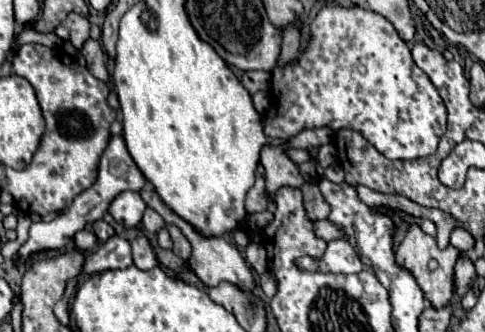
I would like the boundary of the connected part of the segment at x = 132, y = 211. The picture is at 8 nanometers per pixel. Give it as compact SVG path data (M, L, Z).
M126 191L120 193L112 203L108 213L126 227L136 227L142 221L142 213L146 209L146 203L142 201L138 191Z

